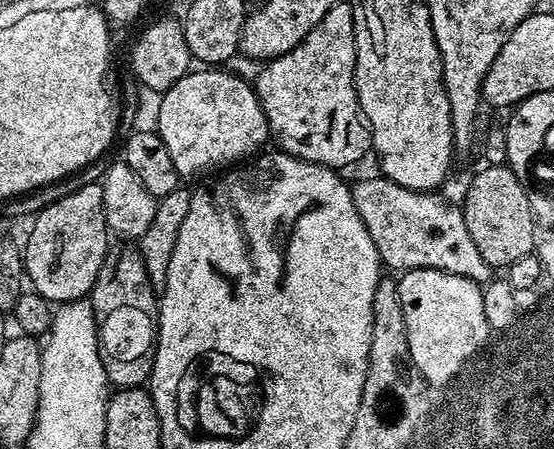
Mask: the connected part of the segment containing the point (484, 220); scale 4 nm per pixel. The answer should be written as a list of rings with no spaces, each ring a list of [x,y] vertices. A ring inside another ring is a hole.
[[[507,166],[481,169],[472,176],[462,205],[466,230],[470,230],[470,238],[474,238],[474,246],[478,246],[478,254],[482,254],[484,261],[493,269],[504,270],[520,258],[533,255],[535,222],[528,201],[530,192],[528,188],[524,189],[525,181]]]

